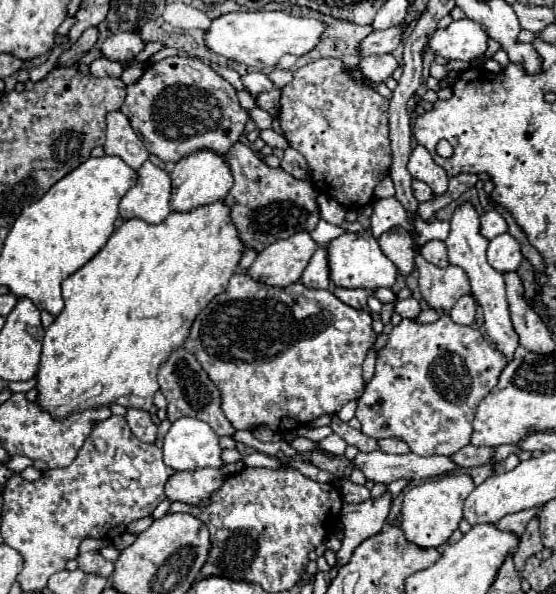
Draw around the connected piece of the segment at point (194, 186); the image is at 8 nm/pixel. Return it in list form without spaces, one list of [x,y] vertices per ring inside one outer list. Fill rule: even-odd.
[[[210,148],[196,150],[196,152],[184,156],[182,160],[174,162],[170,178],[172,178],[172,208],[180,210],[180,212],[188,212],[198,206],[226,198],[228,190],[234,184],[230,166],[226,164],[226,156],[218,154]]]

